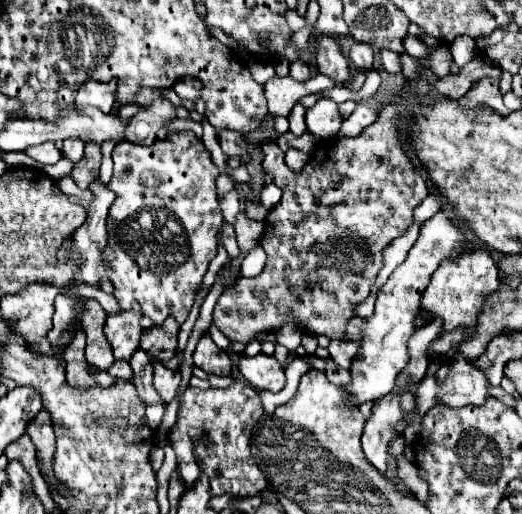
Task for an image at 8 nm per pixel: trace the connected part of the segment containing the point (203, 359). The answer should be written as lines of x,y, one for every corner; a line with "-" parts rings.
203,334
201,340
197,342
197,348
193,352
193,362
195,366
203,368
207,374
217,374
217,376
229,376
231,374
231,360
227,350
221,350
209,334

